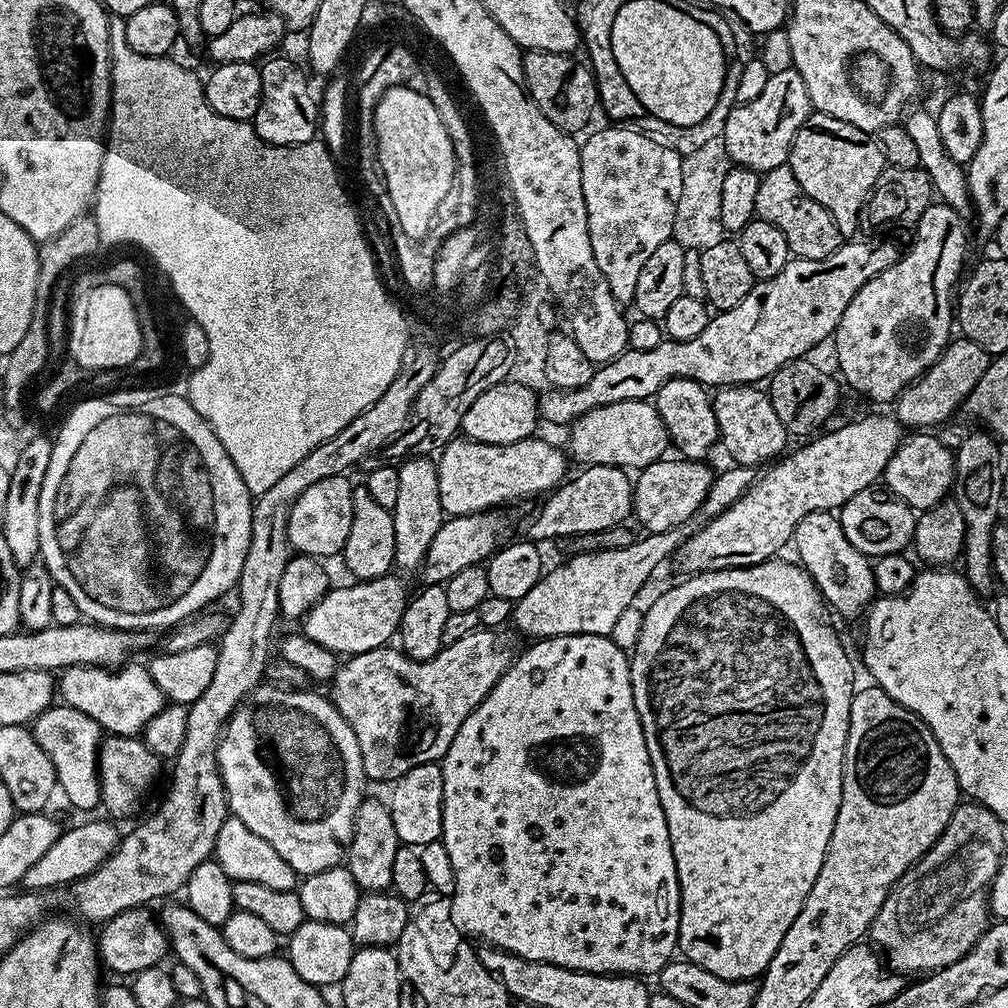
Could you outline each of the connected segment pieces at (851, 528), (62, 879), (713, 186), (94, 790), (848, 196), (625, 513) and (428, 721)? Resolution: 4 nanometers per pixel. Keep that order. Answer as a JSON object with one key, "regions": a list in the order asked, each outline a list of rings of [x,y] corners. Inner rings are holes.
{"regions":[[[[880,486],[854,494],[854,498],[850,498],[850,502],[846,502],[838,510],[838,519],[846,538],[850,538],[850,546],[854,546],[869,558],[904,552],[911,545],[916,518],[917,513],[909,504]]],[[[111,819],[90,820],[70,829],[61,831],[58,839],[23,875],[21,885],[27,891],[45,891],[55,889],[54,886],[66,886],[84,876],[89,876],[114,852],[120,844],[121,831],[113,825]]],[[[723,139],[707,142],[706,146],[689,156],[683,157],[682,198],[676,203],[672,239],[677,240],[685,250],[703,250],[718,246],[726,238],[720,215],[722,214],[722,181],[730,167],[728,151]]],[[[57,703],[47,708],[40,717],[30,725],[34,738],[42,750],[46,750],[46,758],[54,762],[56,782],[59,791],[76,808],[88,812],[100,804],[100,746],[102,729],[90,714],[82,714],[82,710],[74,710],[68,704]]],[[[813,111],[798,134],[794,134],[787,165],[794,170],[798,186],[806,195],[832,215],[841,237],[855,237],[868,198],[886,167],[879,139],[830,114]]],[[[597,464],[580,470],[574,480],[567,479],[547,497],[540,513],[528,524],[527,539],[552,540],[555,536],[588,536],[607,532],[632,516],[633,477],[625,469]]],[[[492,630],[479,631],[468,632],[453,644],[445,643],[440,652],[429,660],[412,660],[399,647],[385,646],[349,656],[337,667],[330,681],[330,699],[342,718],[350,722],[354,738],[358,738],[364,774],[369,781],[395,782],[416,766],[443,761],[462,722],[471,712],[479,709],[480,703],[488,697],[502,675],[497,633]]]]}

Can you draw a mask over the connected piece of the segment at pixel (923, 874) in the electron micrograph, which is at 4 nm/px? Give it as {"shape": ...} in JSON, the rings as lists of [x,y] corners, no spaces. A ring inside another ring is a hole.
{"shape":[[[961,802],[956,805],[954,814],[946,830],[942,830],[938,842],[934,842],[934,846],[926,850],[926,854],[917,864],[906,870],[906,874],[902,874],[902,878],[890,890],[886,902],[882,902],[882,910],[878,910],[872,923],[871,943],[886,957],[887,967],[891,971],[901,974],[934,972],[938,968],[958,962],[958,958],[965,956],[974,946],[974,942],[978,942],[978,938],[990,923],[988,893],[1000,859],[1006,855],[1004,832],[1005,825],[1000,823],[990,809],[975,802]]]}

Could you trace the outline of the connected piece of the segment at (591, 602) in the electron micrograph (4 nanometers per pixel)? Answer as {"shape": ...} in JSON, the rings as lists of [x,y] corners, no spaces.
{"shape":[[[695,519],[687,520],[670,531],[647,533],[633,540],[626,547],[595,549],[596,552],[584,552],[571,558],[570,562],[552,567],[540,577],[533,590],[524,595],[513,605],[512,624],[517,630],[530,636],[532,640],[548,639],[558,636],[606,636],[611,633],[614,624],[620,618],[622,612],[635,603],[634,599],[643,588],[652,572],[664,561],[671,559],[673,553],[682,542],[698,527]]]}

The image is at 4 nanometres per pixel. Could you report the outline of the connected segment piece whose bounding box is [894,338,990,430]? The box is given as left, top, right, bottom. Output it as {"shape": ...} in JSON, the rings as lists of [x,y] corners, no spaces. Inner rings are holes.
{"shape":[[[963,338],[953,339],[951,343],[949,343],[948,347],[944,349],[944,352],[941,354],[941,356],[938,358],[938,362],[934,362],[934,366],[930,366],[929,368],[927,368],[927,370],[924,372],[924,375],[921,376],[920,379],[916,381],[916,383],[911,384],[911,386],[909,386],[905,392],[901,392],[900,395],[896,397],[894,401],[894,407],[896,407],[896,409],[894,409],[894,415],[896,419],[899,420],[901,425],[903,425],[903,427],[908,430],[916,430],[919,429],[921,426],[928,426],[924,424],[940,424],[943,422],[943,420],[950,419],[951,416],[955,414],[956,408],[958,412],[958,409],[961,407],[961,405],[963,405],[964,401],[967,400],[970,393],[974,390],[974,386],[978,386],[978,382],[982,378],[982,374],[986,374],[989,363],[990,354],[982,346],[978,346],[972,340],[966,340]]]}

